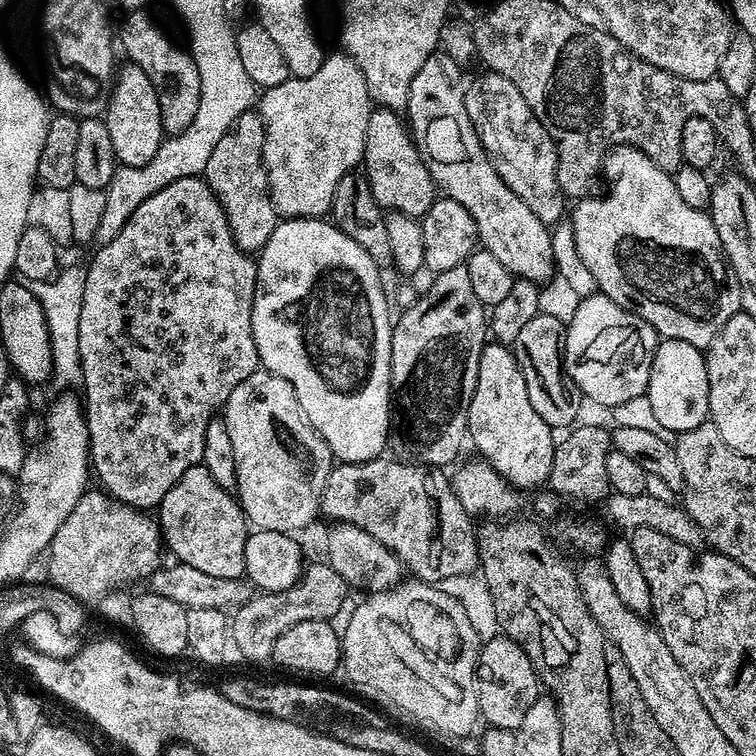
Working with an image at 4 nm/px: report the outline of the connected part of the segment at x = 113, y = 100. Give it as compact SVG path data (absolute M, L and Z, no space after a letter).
M124 62L121 68L119 65L102 119L106 130L110 130L110 142L117 161L126 167L144 166L150 162L166 137L154 82L150 82L148 75L131 62Z

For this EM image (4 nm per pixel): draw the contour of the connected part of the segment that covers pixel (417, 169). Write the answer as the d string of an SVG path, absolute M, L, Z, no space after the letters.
M381 107L370 114L362 172L368 177L370 190L381 208L388 212L401 212L407 216L422 218L438 199L438 189L424 164L420 149L416 147L411 131L406 127L405 121L401 117L400 121L396 116L399 115L393 109Z

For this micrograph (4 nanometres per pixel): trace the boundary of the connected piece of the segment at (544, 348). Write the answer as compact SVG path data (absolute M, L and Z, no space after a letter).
M544 310L539 316L526 322L526 327L519 332L514 345L522 378L526 378L526 394L530 394L530 406L534 406L538 418L542 418L542 422L546 422L554 430L571 429L581 419L581 394L564 371L565 331L565 321L560 321L558 317L551 316L548 310Z

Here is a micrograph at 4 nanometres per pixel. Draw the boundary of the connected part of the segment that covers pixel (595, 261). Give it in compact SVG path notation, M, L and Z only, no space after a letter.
M629 144L607 149L602 176L612 183L608 196L601 200L581 199L570 217L578 258L586 262L586 270L594 274L596 287L603 295L650 322L660 337L707 349L708 343L728 325L730 318L741 311L738 278L734 278L734 270L724 257L711 215L703 208L689 206L678 194L673 173L664 172L645 152Z

